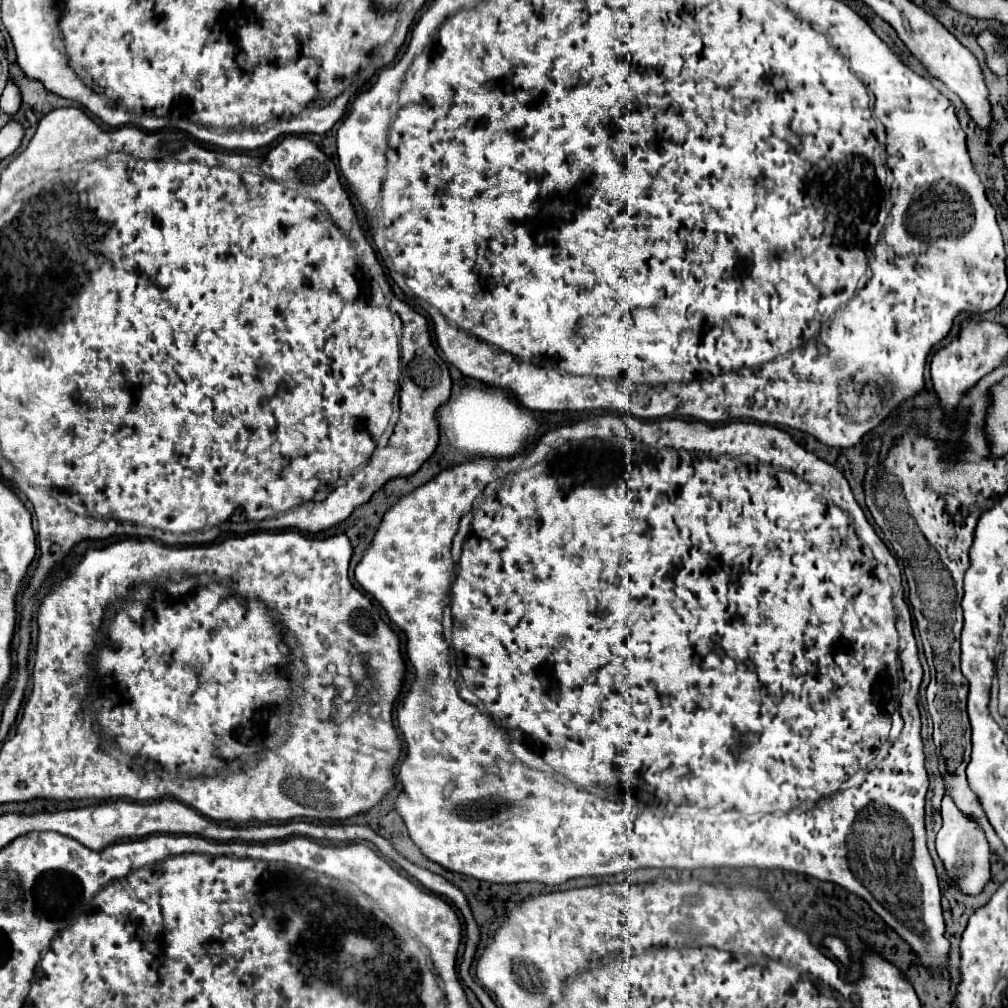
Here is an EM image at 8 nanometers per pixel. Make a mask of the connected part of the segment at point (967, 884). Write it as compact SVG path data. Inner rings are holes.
M946 794L942 800L942 830L936 834L936 852L944 862L946 874L958 882L958 890L964 896L978 896L990 882L990 848L986 836L976 820L966 818Z

